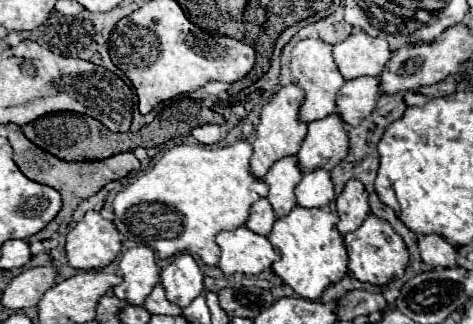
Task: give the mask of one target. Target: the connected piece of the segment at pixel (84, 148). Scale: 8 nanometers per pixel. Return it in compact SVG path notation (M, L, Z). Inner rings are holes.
M52 113L52 115L40 117L40 119L24 125L22 131L34 145L50 151L52 155L56 155L56 157L60 157L64 161L86 161L86 159L108 159L108 157L118 155L122 151L134 151L136 147L158 147L168 137L188 135L192 125L194 123L190 123L190 117L180 119L180 117L170 115L170 117L154 119L150 125L142 127L138 133L132 133L132 131L128 131L128 133L112 133L100 121L94 121L88 115L82 117L80 113ZM164 129L166 129L166 139L164 139Z

